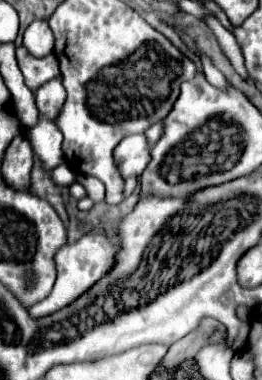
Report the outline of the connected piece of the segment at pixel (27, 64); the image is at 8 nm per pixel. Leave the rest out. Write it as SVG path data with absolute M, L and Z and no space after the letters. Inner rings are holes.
M19 46L17 62L19 62L19 70L25 76L25 84L31 92L35 92L41 84L49 82L51 78L59 76L59 64L53 54L49 54L45 58L33 58L23 46Z

